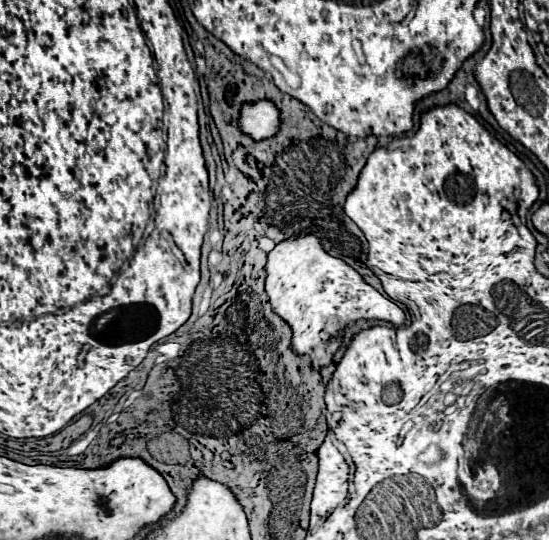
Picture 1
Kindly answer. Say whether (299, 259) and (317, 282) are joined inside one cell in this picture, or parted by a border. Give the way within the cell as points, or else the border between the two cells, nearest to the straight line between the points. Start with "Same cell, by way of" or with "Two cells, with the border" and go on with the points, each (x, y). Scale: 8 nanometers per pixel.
Same cell, by way of (304, 273)

